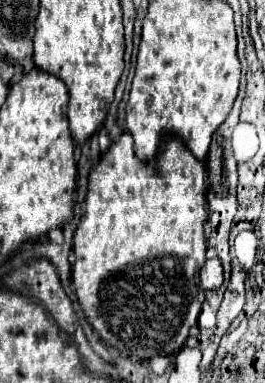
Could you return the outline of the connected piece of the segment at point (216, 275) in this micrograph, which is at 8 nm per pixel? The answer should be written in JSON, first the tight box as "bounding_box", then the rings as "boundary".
{"bounding_box":[200,258,222,292],"boundary":[[[212,258],[212,260],[206,260],[206,264],[202,266],[200,270],[200,286],[204,288],[204,292],[214,292],[216,288],[222,286],[222,264],[218,258]]]}

